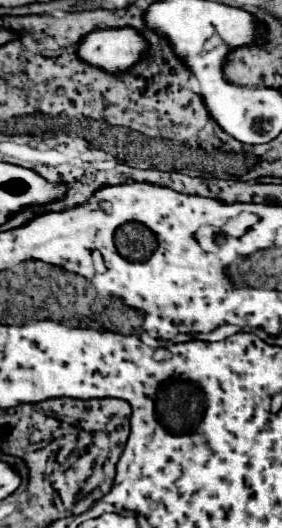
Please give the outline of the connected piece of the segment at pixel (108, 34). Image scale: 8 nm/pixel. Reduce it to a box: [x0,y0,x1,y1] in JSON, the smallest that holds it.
[77,28,145,72]

